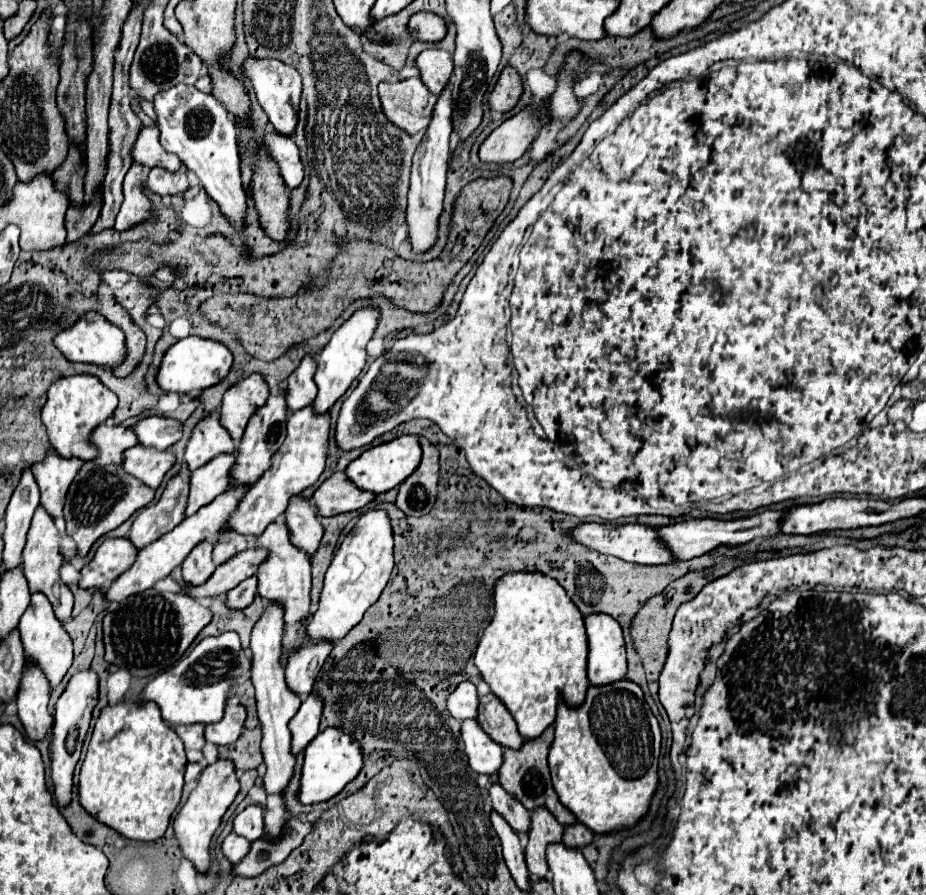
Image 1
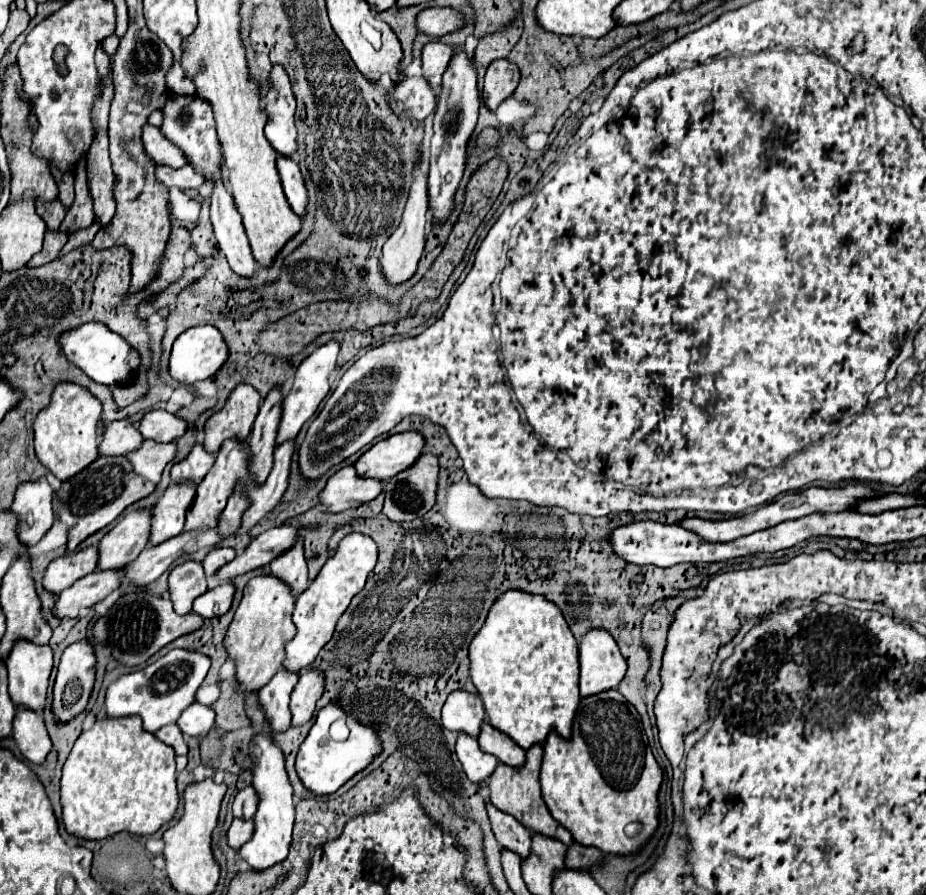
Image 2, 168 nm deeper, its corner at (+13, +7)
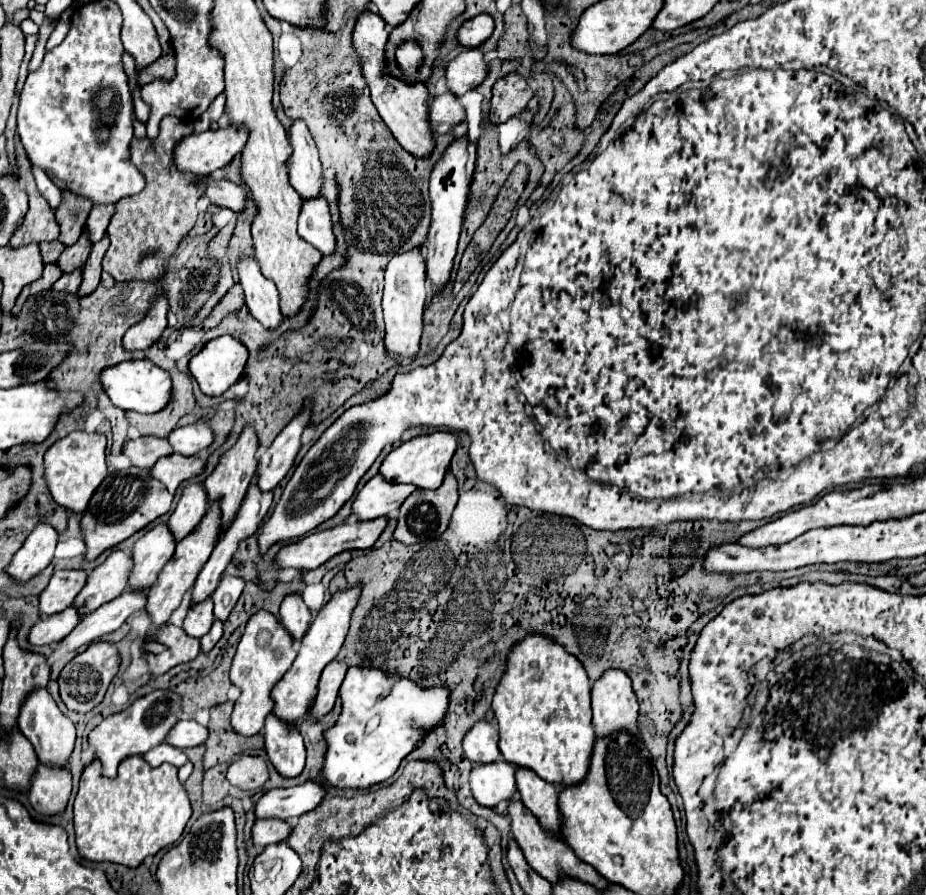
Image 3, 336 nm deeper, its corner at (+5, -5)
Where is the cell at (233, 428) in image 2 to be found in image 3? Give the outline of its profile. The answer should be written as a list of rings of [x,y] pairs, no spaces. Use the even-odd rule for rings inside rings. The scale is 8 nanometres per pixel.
[[[250,425],[244,427],[244,431],[240,433],[238,441],[234,443],[234,447],[230,447],[218,461],[216,469],[212,471],[212,475],[206,479],[206,491],[208,491],[208,499],[214,501],[218,497],[222,497],[222,527],[226,529],[230,525],[230,521],[234,519],[244,495],[246,495],[246,489],[256,473],[256,465],[258,465],[258,457],[256,457],[256,451],[258,451],[258,437],[256,437],[256,429],[252,429]]]

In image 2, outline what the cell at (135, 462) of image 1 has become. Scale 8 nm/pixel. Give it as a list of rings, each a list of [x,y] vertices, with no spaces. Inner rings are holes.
[[[146,439],[142,449],[128,455],[132,461],[136,473],[140,473],[144,479],[158,483],[162,477],[164,467],[176,457],[176,443],[156,443]]]

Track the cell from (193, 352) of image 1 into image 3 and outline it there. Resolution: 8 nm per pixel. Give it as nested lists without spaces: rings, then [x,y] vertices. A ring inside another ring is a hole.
[[[222,335],[208,341],[196,355],[192,355],[188,367],[204,395],[222,395],[240,379],[246,359],[248,349],[244,343],[230,335]]]

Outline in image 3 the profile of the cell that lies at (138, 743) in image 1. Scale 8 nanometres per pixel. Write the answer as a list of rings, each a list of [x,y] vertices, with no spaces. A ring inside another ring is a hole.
[[[142,755],[128,757],[128,761],[120,761],[118,775],[108,779],[102,775],[100,761],[94,759],[84,767],[74,799],[78,853],[88,861],[112,861],[136,867],[148,855],[156,855],[162,847],[176,843],[190,815],[190,801],[174,765],[150,767]]]

